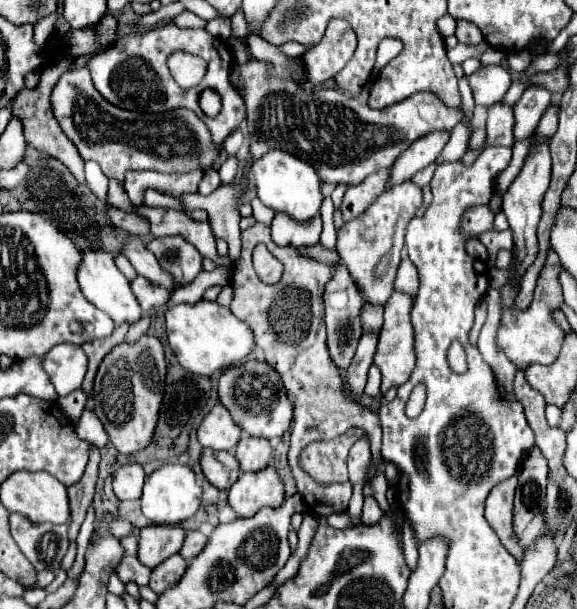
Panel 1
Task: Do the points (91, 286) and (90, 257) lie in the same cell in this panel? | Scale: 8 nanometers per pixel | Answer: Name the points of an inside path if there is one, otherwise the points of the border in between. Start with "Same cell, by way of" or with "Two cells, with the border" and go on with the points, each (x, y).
Same cell, by way of (92, 285)

